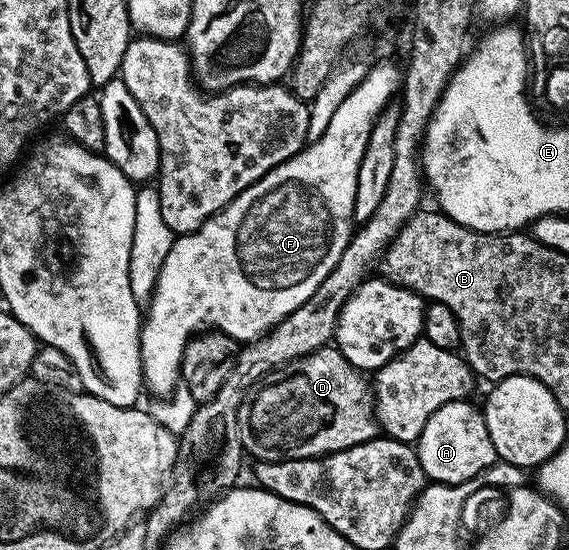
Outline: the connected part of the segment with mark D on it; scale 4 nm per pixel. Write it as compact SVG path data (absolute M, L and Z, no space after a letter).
M333 345L322 346L308 356L277 366L253 387L252 394L255 398L251 397L238 410L238 431L243 451L260 462L322 458L356 444L371 442L380 434L378 419L374 416L374 392L367 375L348 364L346 357Z

